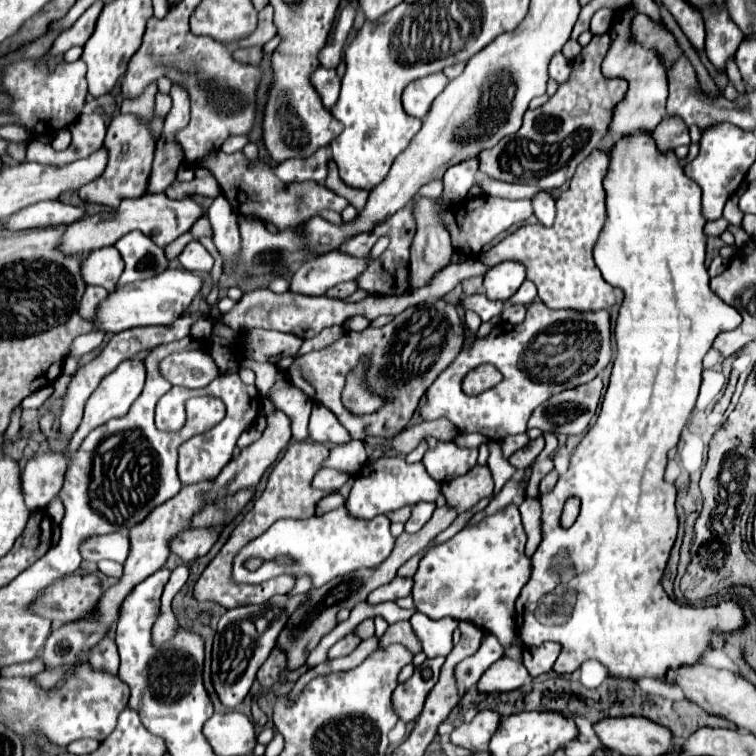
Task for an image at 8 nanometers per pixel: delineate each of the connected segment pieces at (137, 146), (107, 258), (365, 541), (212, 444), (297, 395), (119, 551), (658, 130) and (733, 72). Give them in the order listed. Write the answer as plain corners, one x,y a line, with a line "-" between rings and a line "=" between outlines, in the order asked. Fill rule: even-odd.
117,115
107,127
107,137
105,137
105,149
109,153
109,161
105,171
93,179
91,183
83,185
77,189
77,195
81,201
87,203
101,203
107,207
119,207
119,203
127,197
139,197
145,193
147,179
151,173
151,161
153,161
153,151
155,143
151,139
151,133
147,129
147,121
141,123
135,115
=
115,247
91,251
81,263
81,275
87,285
101,285
113,291
123,273
123,259
=
339,507
331,513
325,513
321,517
313,515
311,519
281,519
273,523
263,535
247,543
233,559
233,583
249,583
249,585
259,585
269,579
275,579
279,575
293,575
295,579
307,575
311,577
313,587
321,587
323,583
349,575
351,571
357,569
371,569
379,567
393,551
395,547
395,537
389,531
389,519
385,515
377,515
377,519
371,521
361,521
361,519
351,519
345,507
-
275,555
291,555
297,559
295,567
283,567
273,561
-
247,557
263,557
265,563
257,571
247,571
243,567
243,561
=
231,373
231,375
221,375
217,379
213,379
205,389
199,389
199,391
187,391
185,387
171,387
171,391
167,395
163,395
159,399
159,405
161,403
169,403
173,405
171,409
165,409
169,413
169,417
177,417
175,413
175,407
179,403
185,403
189,397
195,397
195,395
213,395
213,397
219,397
225,407
227,407
227,415
225,419
215,425
213,429
205,431
203,435
195,435
191,437
189,441
185,441
181,447
179,447
179,479
183,485
191,485
191,483
201,483
201,481
207,481
207,479
215,479
219,475
219,471
227,465
227,461
231,461
233,457
233,451
237,447
237,439
239,435
253,426
255,418
259,414
259,407
261,401
259,401
259,391
255,387
247,387
237,373
=
277,373
275,387
265,395
277,409
281,409
291,419
293,437
297,441
307,439
307,423
311,415
311,399
307,399
297,387
293,387
289,381
283,379
281,373
=
109,533
101,537
91,537
81,545
81,553
85,561
101,561
111,559
117,563
125,563
129,555
129,539
125,533
=
669,117
669,119
663,119
659,127
655,127
653,139
657,147
663,153
667,153
677,149
679,145
689,145
689,131
687,131
687,125
679,117
=
730,58
727,62
726,74
729,81
734,85
734,87
737,87
737,91
739,91
739,89
745,89
745,85
742,83
741,74
739,73
739,70
733,58

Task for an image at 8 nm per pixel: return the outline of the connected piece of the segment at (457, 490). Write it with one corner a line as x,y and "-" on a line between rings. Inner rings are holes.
475,467
469,473
455,477
451,483
443,483
441,489
449,507
453,507
459,515
467,513
481,499
491,497
493,493
491,471
489,467

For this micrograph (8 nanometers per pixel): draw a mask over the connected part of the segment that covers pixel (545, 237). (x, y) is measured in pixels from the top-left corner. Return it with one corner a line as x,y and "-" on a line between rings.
593,151
583,163
579,163
571,185
557,199
557,219
551,227
541,223
523,225
489,251
477,255
477,259
489,269
503,261
521,261
527,267
527,279
537,285
539,299
551,309
575,309
597,311
611,309
623,301
623,291
611,287
593,261
593,247
607,221
603,179
607,175
609,157
603,151

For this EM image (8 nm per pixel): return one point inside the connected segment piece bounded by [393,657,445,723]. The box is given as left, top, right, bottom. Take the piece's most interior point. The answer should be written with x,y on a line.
408,698

